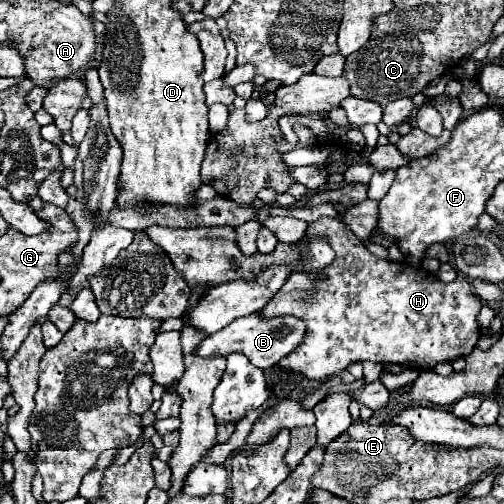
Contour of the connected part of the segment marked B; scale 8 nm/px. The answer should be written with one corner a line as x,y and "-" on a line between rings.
251,314
251,316
243,316
243,318
235,320
235,322
231,322
227,328
221,328
219,332
207,336
195,348
195,354
201,356
201,358
215,358
215,356
225,358
225,356
229,356
233,352
241,352
251,360
251,364
265,370
265,368
277,364
279,358
293,352
301,344
303,334
305,334
305,324
295,316
263,320
259,314

